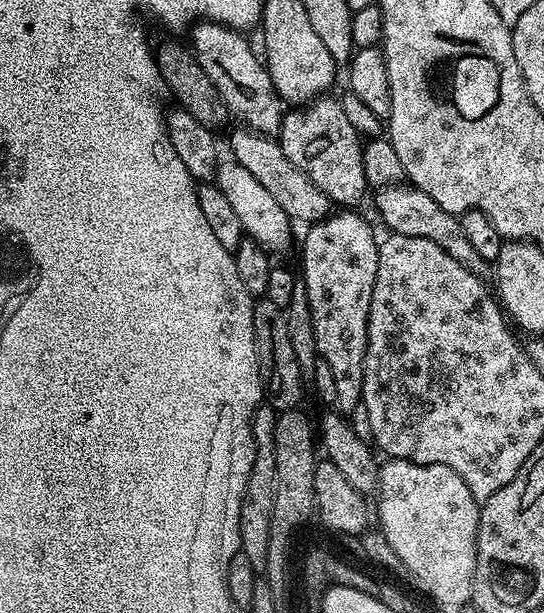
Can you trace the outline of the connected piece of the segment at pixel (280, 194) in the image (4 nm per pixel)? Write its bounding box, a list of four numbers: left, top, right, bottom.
[230,126,332,226]

